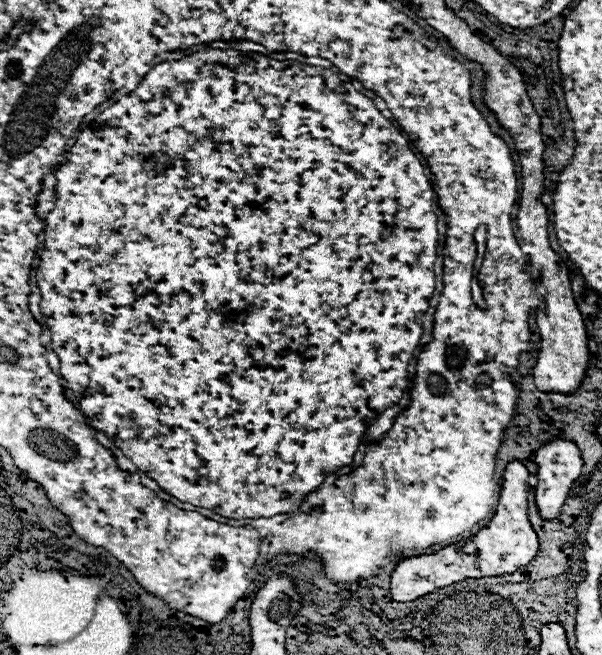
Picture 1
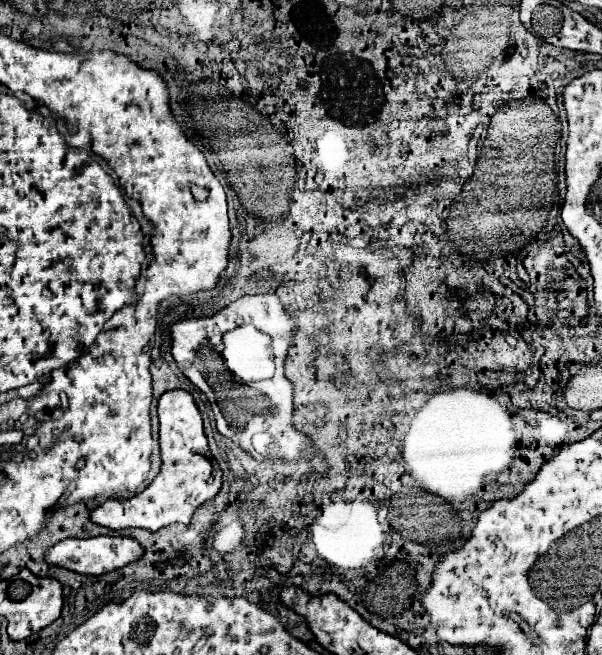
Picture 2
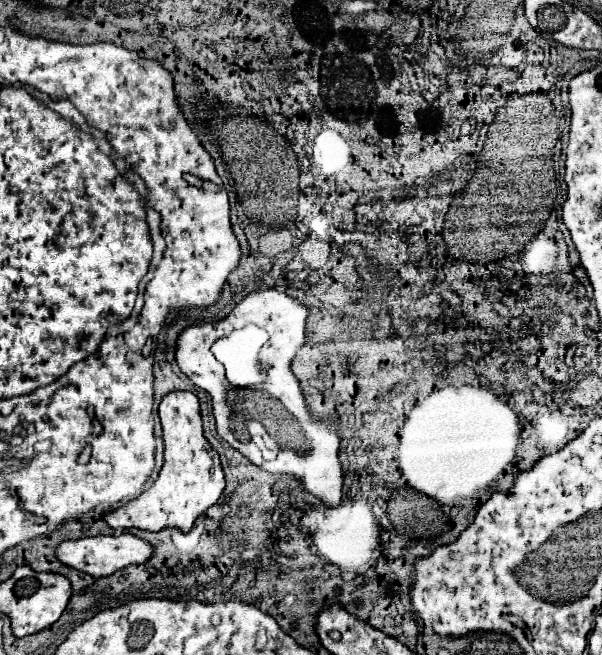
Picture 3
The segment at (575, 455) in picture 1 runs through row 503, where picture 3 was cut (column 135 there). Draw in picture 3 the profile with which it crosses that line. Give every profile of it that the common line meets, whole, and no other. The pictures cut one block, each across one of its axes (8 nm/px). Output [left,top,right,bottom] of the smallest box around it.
[56,534,152,578]

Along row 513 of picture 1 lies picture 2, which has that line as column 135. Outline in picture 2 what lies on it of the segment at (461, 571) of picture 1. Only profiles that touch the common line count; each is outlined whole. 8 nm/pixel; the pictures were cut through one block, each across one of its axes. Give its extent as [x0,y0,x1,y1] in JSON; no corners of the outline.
[92,390,222,530]

